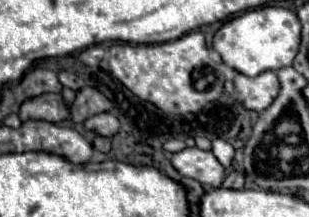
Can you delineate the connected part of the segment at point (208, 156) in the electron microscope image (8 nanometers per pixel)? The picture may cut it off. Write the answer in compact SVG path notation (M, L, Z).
M185 148L173 154L171 162L181 176L199 180L201 184L209 184L213 188L221 186L225 176L225 168L213 156L213 152L205 152L199 148Z

